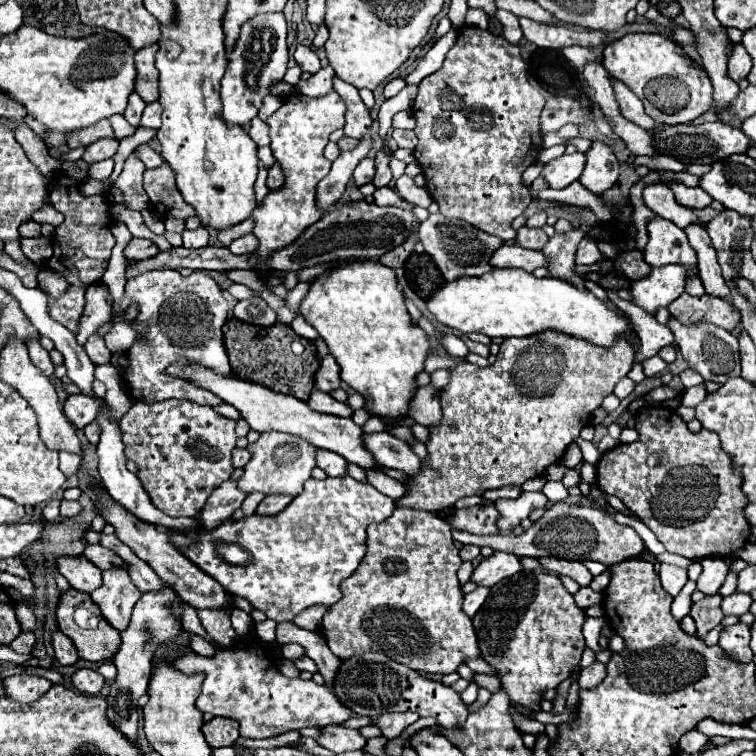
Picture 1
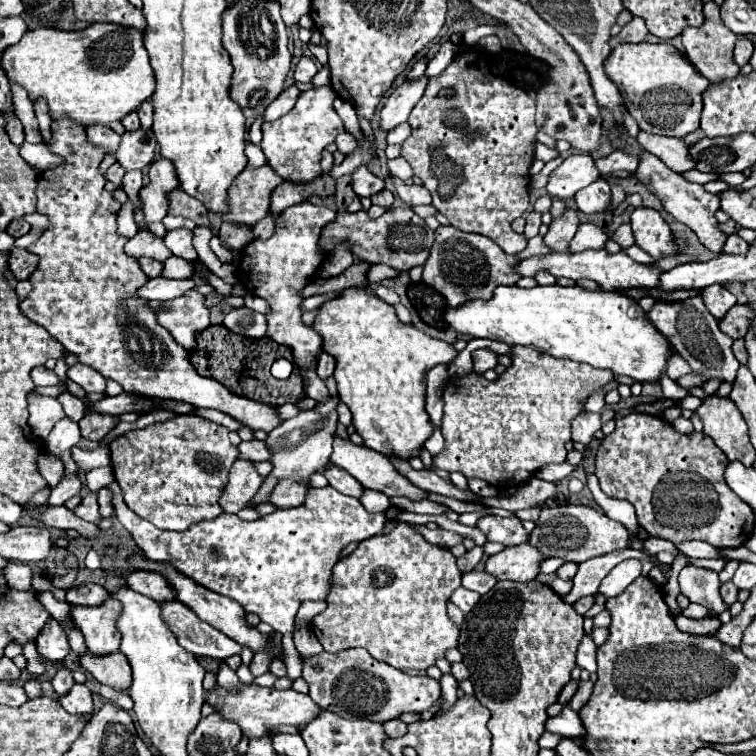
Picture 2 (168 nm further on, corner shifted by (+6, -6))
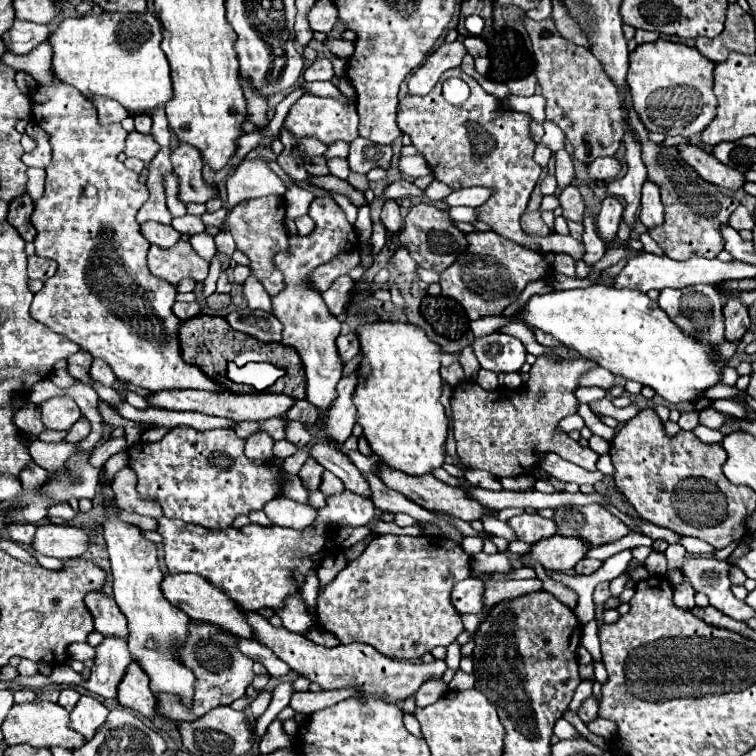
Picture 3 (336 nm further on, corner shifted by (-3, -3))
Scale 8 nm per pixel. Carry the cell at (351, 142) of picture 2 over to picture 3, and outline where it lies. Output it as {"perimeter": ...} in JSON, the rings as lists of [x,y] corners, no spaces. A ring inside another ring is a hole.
{"perimeter":[[[355,138],[351,144],[349,144],[349,156],[347,156],[347,162],[351,166],[353,172],[359,172],[359,174],[367,174],[373,166],[383,166],[387,168],[389,162],[391,162],[391,148],[389,146],[381,146],[381,144],[375,144],[367,138]]]}

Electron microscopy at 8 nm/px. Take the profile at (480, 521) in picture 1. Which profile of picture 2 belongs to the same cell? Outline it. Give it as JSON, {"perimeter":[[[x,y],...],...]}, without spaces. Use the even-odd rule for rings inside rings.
{"perimeter":[[[482,517],[476,525],[488,541],[504,543],[504,545],[520,545],[528,541],[528,531],[522,527],[522,521],[516,517]]]}

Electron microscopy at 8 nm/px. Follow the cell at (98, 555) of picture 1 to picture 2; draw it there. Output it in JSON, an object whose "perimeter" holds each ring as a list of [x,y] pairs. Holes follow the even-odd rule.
{"perimeter":[[[136,571],[126,577],[126,585],[158,603],[176,599],[174,587],[168,583],[168,579],[164,575],[160,575],[156,571]]]}

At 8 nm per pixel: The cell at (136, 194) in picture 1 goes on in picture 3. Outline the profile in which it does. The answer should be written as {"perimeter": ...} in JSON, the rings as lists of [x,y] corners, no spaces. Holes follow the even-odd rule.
{"perimeter":[[[131,132],[127,136],[127,142],[125,142],[125,154],[129,158],[139,158],[143,160],[145,164],[149,160],[153,160],[157,156],[157,152],[161,150],[159,144],[155,144],[155,138],[151,134],[139,134],[139,132]]]}

